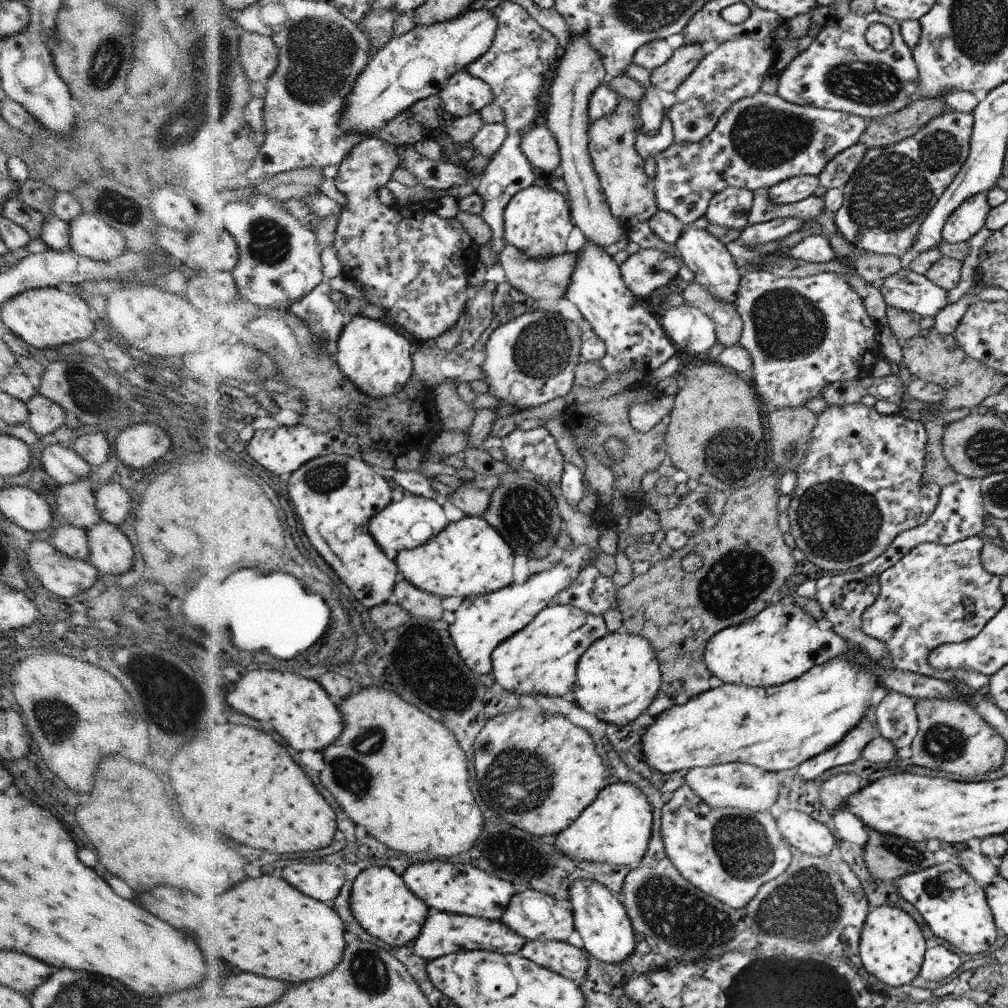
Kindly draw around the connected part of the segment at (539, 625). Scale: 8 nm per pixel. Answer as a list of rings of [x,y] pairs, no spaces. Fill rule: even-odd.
[[[548,605],[538,616],[534,617],[522,630],[512,634],[512,638],[504,641],[504,646],[496,650],[496,666],[492,666],[494,682],[506,692],[512,690],[516,696],[542,696],[548,698],[561,697],[572,691],[575,683],[576,668],[580,656],[592,646],[592,642],[599,641],[608,634],[606,619],[603,615],[586,614],[572,605]]]

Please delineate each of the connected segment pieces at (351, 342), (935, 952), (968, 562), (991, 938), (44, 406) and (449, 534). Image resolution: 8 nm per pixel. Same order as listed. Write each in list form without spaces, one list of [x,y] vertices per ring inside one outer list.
[[[353,317],[340,338],[339,363],[346,378],[372,398],[383,399],[404,392],[415,376],[414,344],[409,335],[389,320]]]
[[[931,943],[928,947],[923,962],[924,970],[920,970],[920,974],[930,982],[944,980],[962,966],[962,958],[958,954],[950,952],[945,946],[940,946],[940,944],[936,946],[936,944],[938,943]]]
[[[974,535],[951,545],[916,546],[879,575],[880,594],[861,616],[864,634],[888,646],[888,656],[875,662],[882,670],[902,670],[943,681],[958,680],[977,696],[988,696],[990,678],[974,670],[935,670],[928,662],[936,646],[976,638],[1004,606],[1002,578],[990,574],[982,563],[984,542]]]
[[[950,861],[944,864],[935,864],[926,870],[908,873],[904,877],[900,877],[897,888],[902,898],[910,902],[922,914],[922,918],[938,939],[946,940],[948,944],[956,946],[964,954],[972,956],[972,954],[986,952],[996,942],[998,930],[996,930],[995,918],[992,918],[991,906],[988,906],[987,893],[979,882],[976,882],[976,879],[972,878],[967,870],[964,870],[964,867],[950,864]]]
[[[37,393],[26,403],[26,406],[29,410],[27,422],[40,437],[58,430],[68,418],[66,410],[60,404]]]
[[[463,516],[453,522],[434,540],[415,549],[406,549],[398,554],[397,562],[403,575],[410,582],[441,596],[475,597],[496,592],[514,583],[513,566],[515,551],[482,517]]]

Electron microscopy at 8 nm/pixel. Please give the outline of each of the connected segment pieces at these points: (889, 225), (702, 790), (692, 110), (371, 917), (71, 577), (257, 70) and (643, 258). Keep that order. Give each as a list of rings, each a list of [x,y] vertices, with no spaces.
[[[961,112],[942,113],[928,124],[924,124],[914,136],[886,148],[867,149],[862,162],[854,170],[850,180],[843,186],[844,202],[835,212],[835,223],[848,243],[867,253],[892,255],[900,259],[910,252],[915,244],[916,234],[922,229],[923,222],[931,214],[940,197],[950,188],[960,169],[970,156],[971,134],[974,132],[973,114]]]
[[[734,762],[711,767],[696,767],[684,774],[685,783],[711,808],[738,807],[749,811],[769,811],[778,798],[781,781],[777,772],[743,763]]]
[[[740,37],[722,42],[716,50],[706,53],[704,60],[696,66],[696,70],[691,76],[684,80],[683,84],[676,89],[672,108],[668,112],[668,118],[672,121],[673,126],[673,143],[684,146],[692,142],[704,140],[715,129],[720,118],[736,101],[742,98],[754,96],[763,85],[766,74],[772,72],[776,47],[762,41],[756,41],[748,37]]]
[[[392,868],[366,869],[354,882],[352,910],[368,933],[390,946],[413,945],[422,934],[431,916],[431,908],[415,891],[408,888],[406,880]]]
[[[42,540],[30,546],[28,558],[36,580],[59,598],[70,599],[90,590],[100,575],[92,563],[70,558]]]
[[[243,31],[241,54],[247,73],[254,82],[267,85],[280,66],[280,46],[270,36]]]
[[[641,248],[630,255],[619,269],[632,294],[648,299],[656,290],[678,278],[681,266],[678,254]]]

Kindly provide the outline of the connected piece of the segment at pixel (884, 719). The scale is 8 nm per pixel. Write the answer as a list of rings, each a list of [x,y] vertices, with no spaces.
[[[890,691],[874,710],[876,726],[882,738],[890,740],[897,750],[911,746],[918,736],[919,718],[912,697]]]

